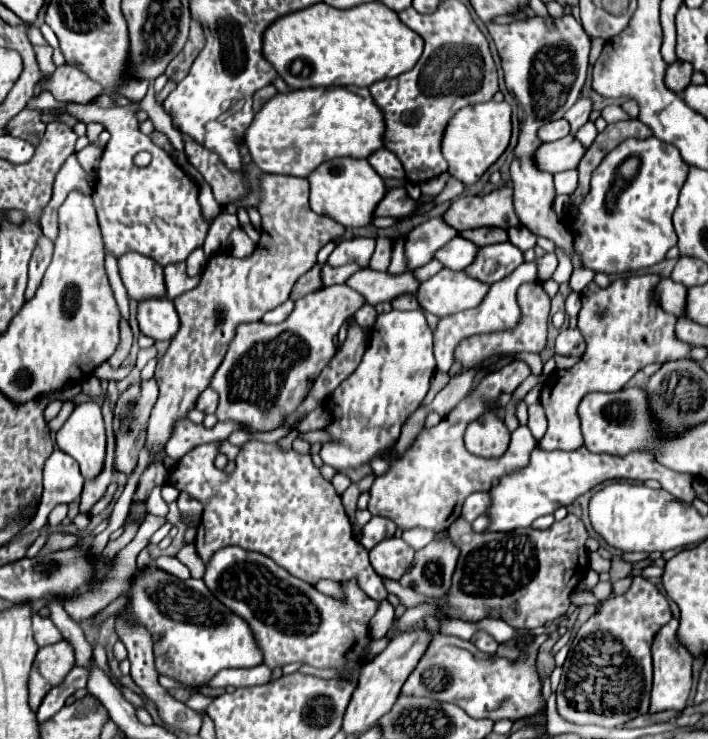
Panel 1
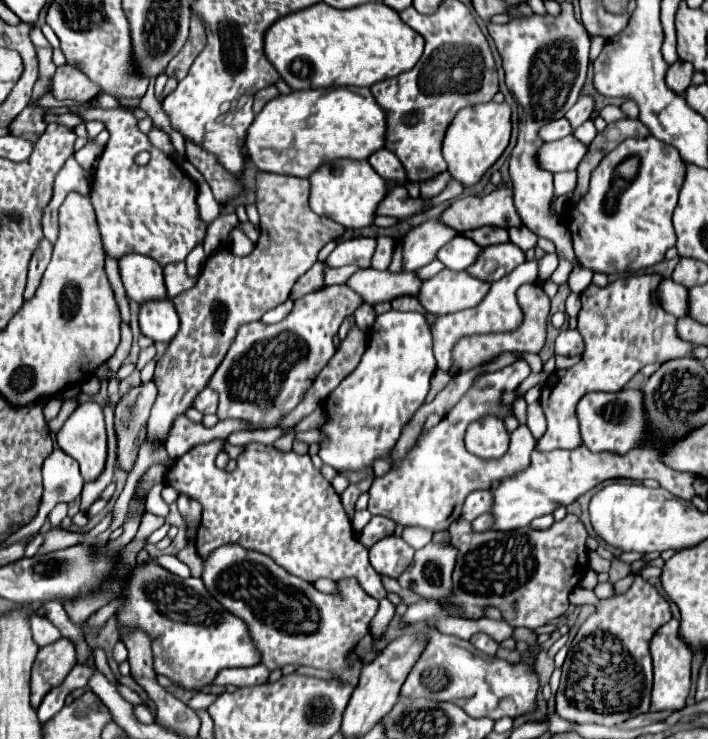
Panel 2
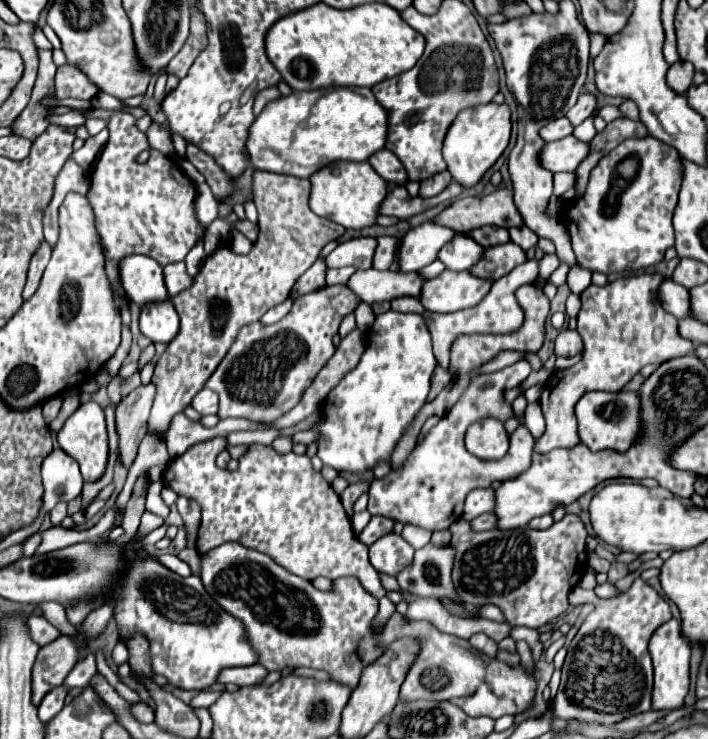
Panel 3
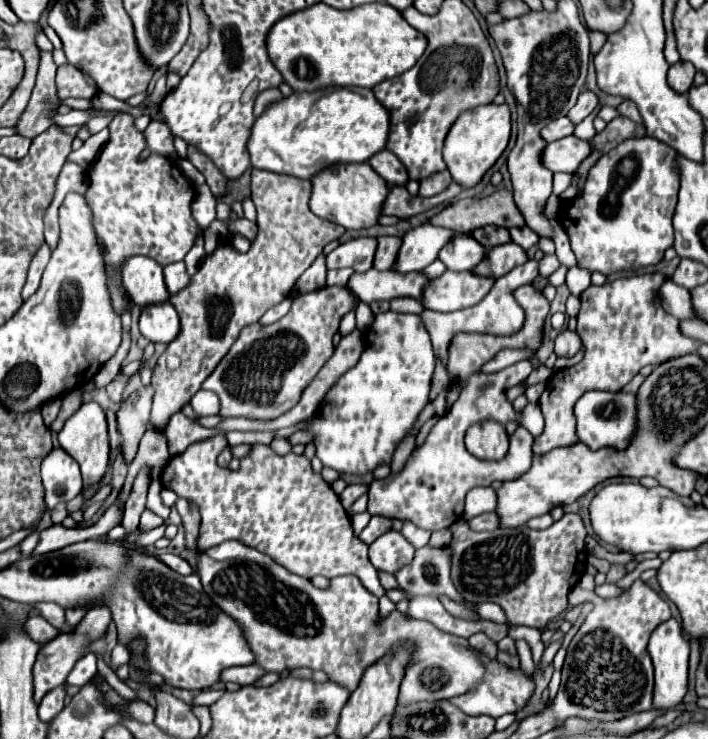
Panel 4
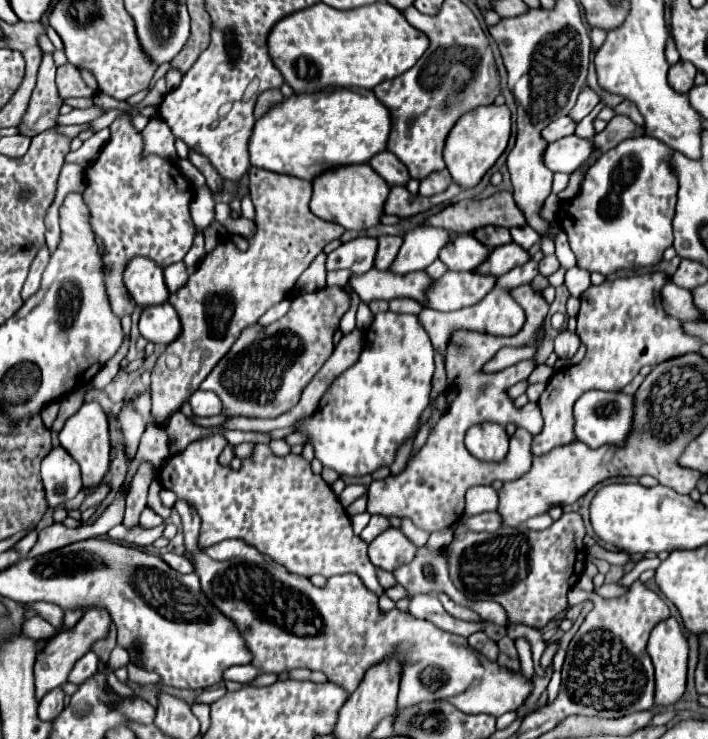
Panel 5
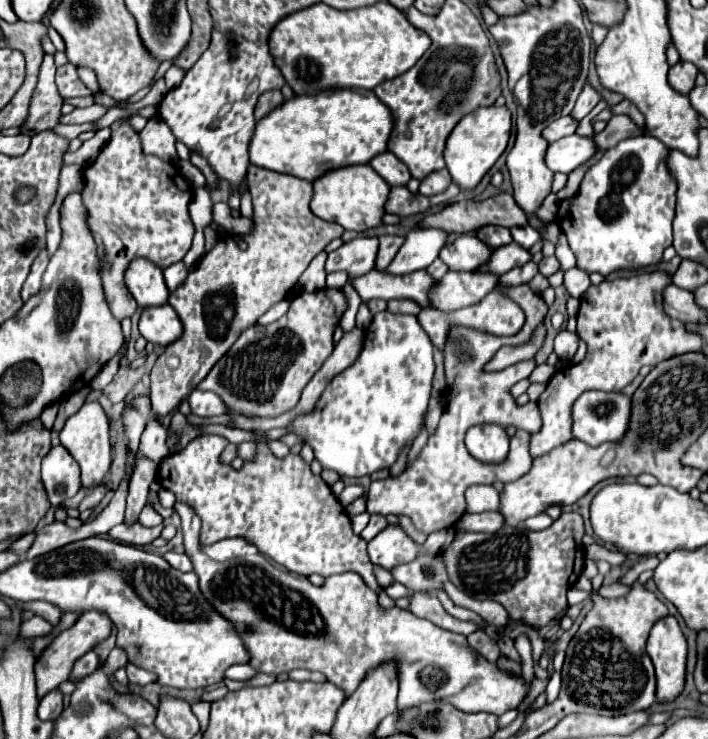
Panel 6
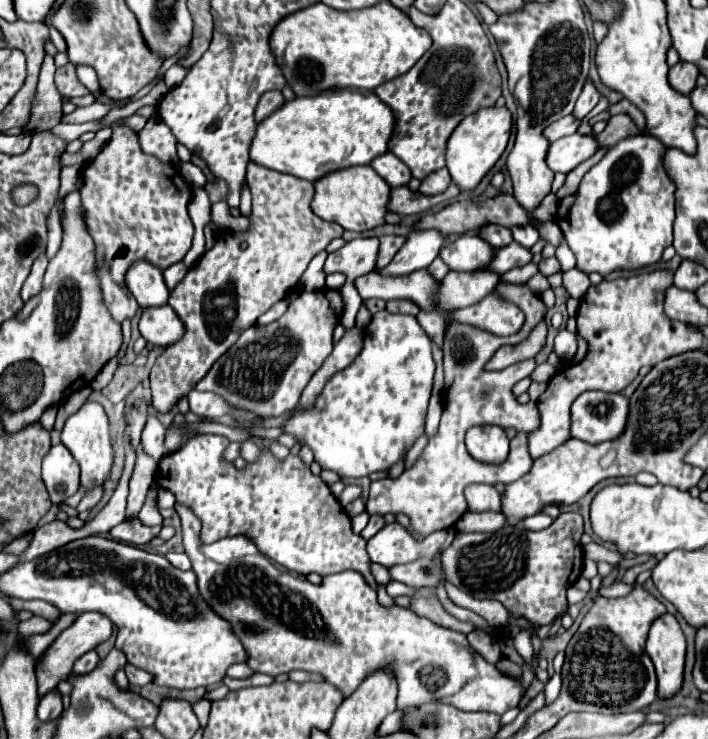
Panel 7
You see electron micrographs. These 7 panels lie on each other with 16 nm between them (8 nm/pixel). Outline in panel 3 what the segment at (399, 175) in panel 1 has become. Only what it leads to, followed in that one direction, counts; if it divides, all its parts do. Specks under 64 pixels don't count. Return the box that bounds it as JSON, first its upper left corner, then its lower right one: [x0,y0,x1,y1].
[368,150,408,184]

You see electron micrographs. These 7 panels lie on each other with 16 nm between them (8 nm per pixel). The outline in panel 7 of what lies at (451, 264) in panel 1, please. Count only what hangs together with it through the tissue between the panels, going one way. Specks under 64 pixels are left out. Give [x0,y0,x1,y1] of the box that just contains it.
[440,234,494,272]

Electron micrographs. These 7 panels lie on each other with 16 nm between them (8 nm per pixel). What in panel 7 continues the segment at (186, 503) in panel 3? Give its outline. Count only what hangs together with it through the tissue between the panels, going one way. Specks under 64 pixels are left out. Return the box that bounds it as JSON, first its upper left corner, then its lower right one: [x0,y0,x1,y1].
[176,504,524,714]

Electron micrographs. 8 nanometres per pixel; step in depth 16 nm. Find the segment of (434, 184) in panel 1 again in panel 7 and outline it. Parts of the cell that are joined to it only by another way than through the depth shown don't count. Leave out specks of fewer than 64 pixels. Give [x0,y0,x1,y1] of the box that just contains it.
[419,167,452,195]

